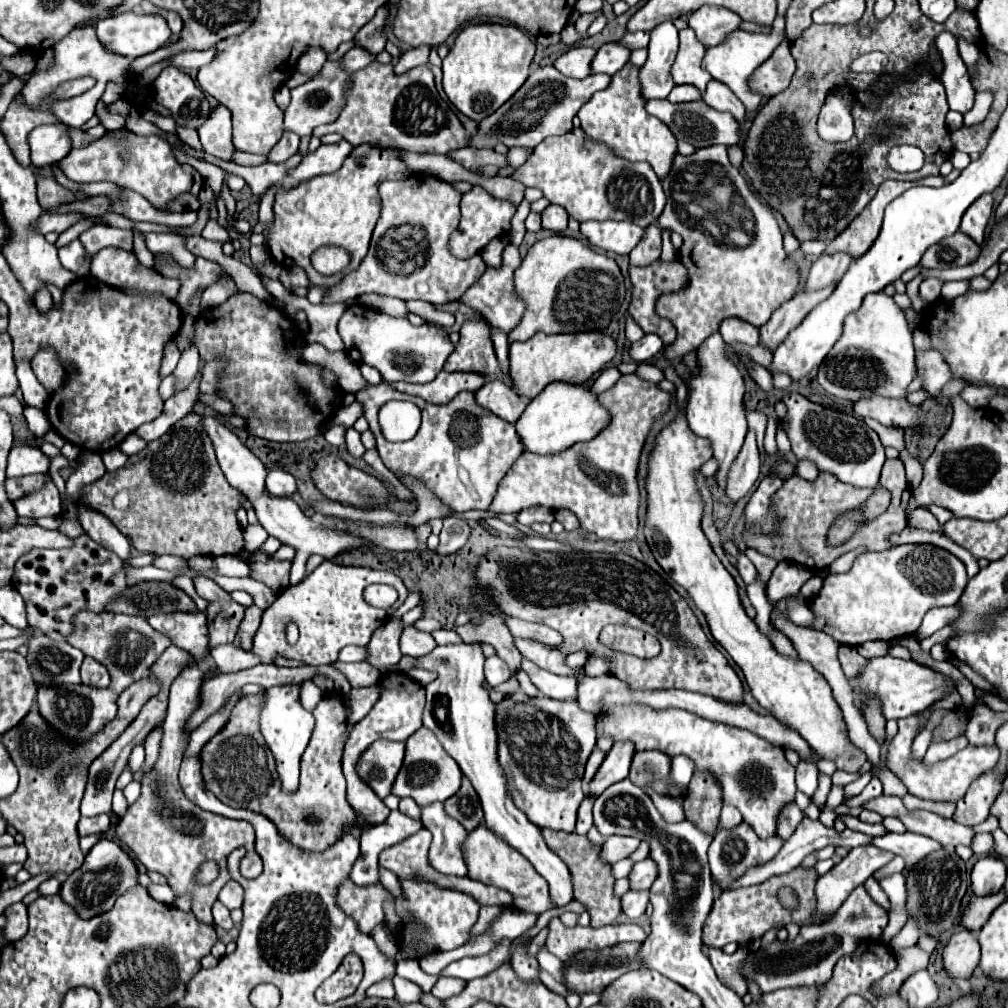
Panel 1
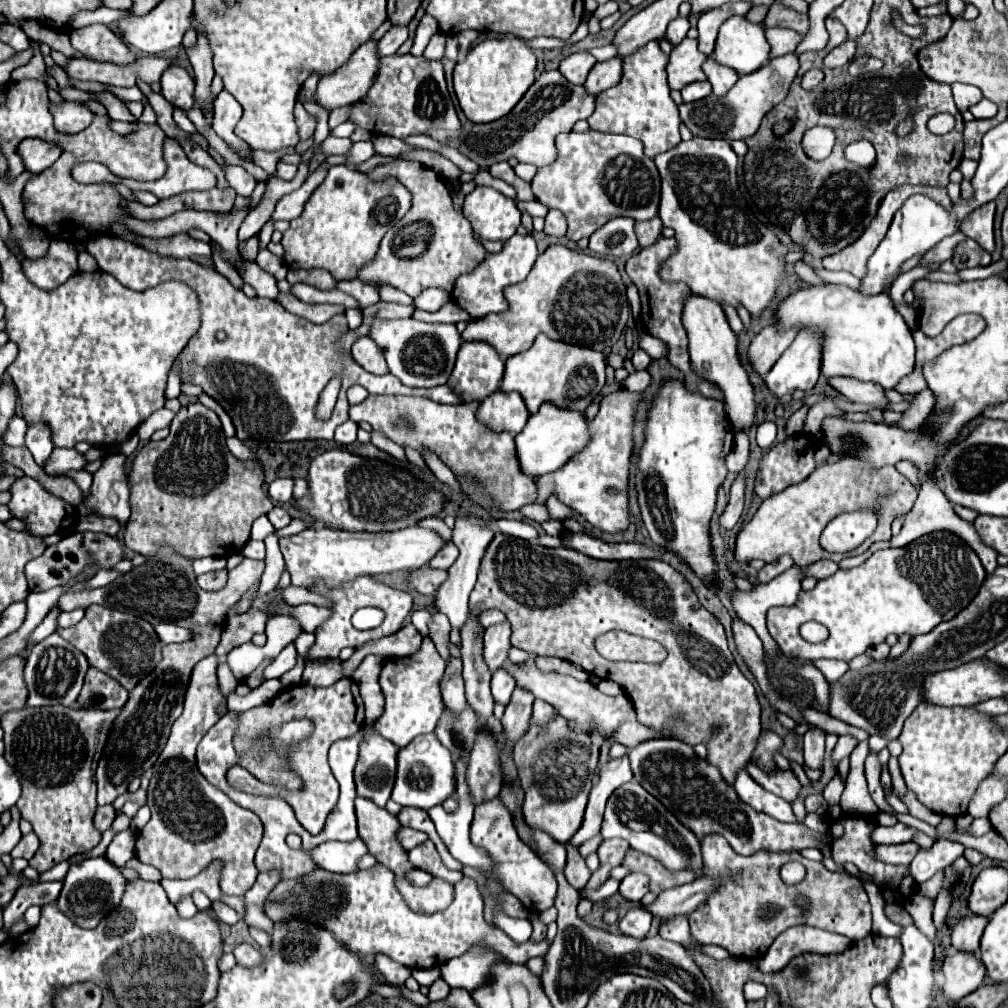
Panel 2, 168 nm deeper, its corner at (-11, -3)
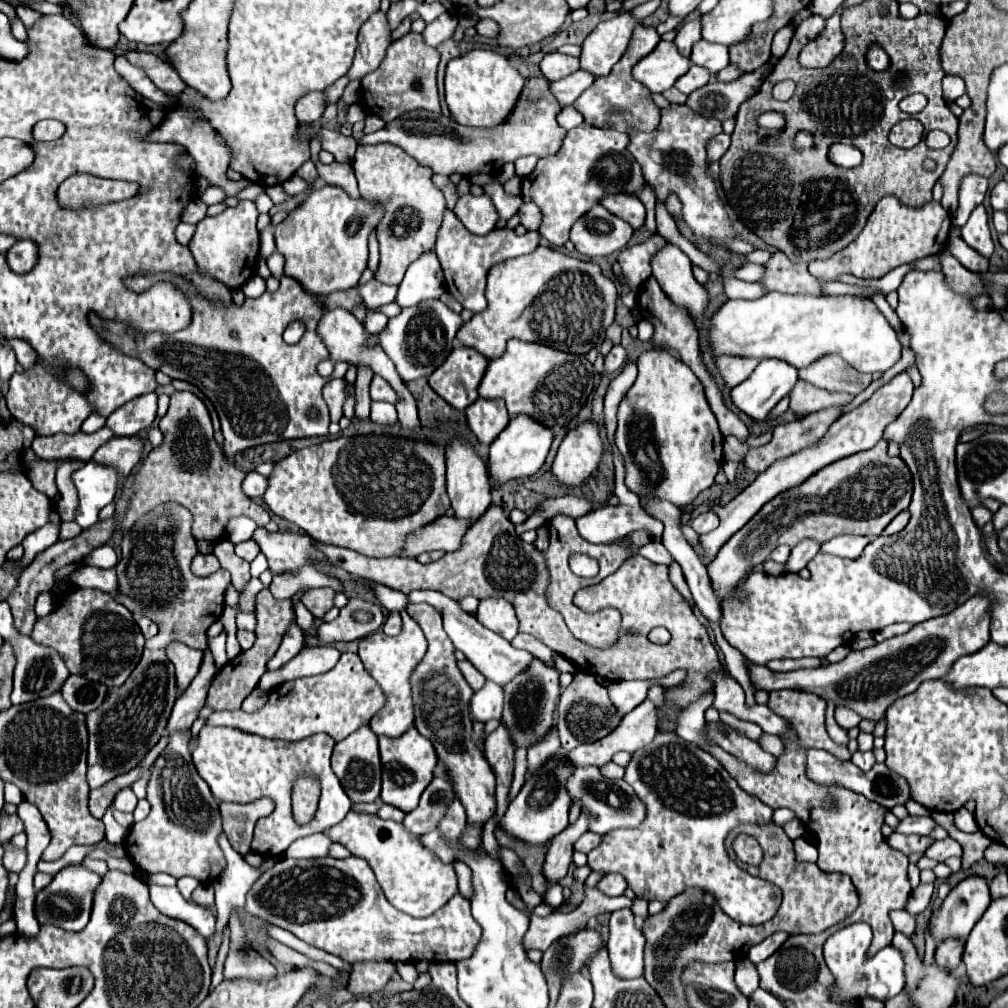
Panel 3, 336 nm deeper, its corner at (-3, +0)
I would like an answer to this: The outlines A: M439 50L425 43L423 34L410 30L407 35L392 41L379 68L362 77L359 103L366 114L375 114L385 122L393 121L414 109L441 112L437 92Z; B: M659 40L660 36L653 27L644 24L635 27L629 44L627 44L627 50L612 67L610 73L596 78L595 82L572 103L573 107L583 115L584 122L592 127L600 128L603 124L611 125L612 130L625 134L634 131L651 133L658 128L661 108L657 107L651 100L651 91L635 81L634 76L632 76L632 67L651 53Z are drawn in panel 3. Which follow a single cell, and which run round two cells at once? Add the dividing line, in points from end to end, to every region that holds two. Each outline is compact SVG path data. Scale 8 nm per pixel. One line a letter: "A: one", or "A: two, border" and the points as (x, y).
A: one
B: one

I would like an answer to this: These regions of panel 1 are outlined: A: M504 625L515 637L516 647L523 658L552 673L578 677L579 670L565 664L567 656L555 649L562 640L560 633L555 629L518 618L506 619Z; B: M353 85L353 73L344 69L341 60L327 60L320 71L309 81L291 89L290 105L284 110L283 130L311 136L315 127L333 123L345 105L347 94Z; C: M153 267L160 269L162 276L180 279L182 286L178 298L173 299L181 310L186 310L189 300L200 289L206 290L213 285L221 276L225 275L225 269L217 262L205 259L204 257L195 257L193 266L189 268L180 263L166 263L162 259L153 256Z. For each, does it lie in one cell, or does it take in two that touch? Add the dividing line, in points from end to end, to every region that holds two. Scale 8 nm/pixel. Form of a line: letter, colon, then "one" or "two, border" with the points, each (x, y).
A: two, border (515, 638), (535, 639), (554, 647)
B: one
C: one

